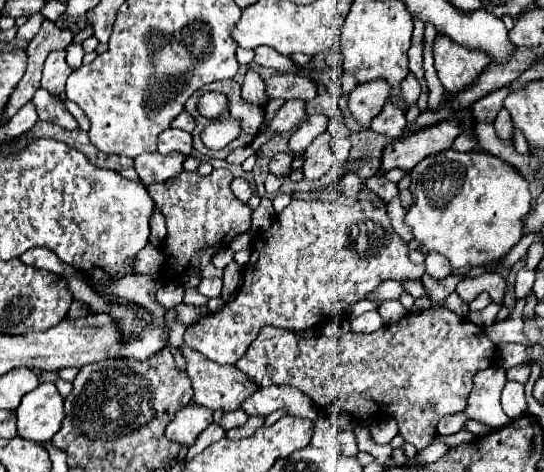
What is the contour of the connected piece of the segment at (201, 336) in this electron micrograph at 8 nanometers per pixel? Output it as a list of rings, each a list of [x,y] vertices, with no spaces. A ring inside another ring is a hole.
[[[292,200],[276,216],[268,230],[256,234],[252,256],[244,266],[242,286],[234,300],[226,302],[220,312],[206,314],[188,326],[184,332],[184,342],[214,362],[234,364],[246,354],[250,342],[258,338],[262,326],[274,326],[282,330],[318,328],[328,320],[344,314],[350,304],[364,300],[384,280],[420,280],[424,272],[426,266],[414,264],[410,260],[408,244],[394,232],[386,212],[386,202],[374,204],[368,200],[358,200],[354,206],[342,206],[338,202]],[[360,228],[368,228],[368,244],[364,240],[360,242]]]

